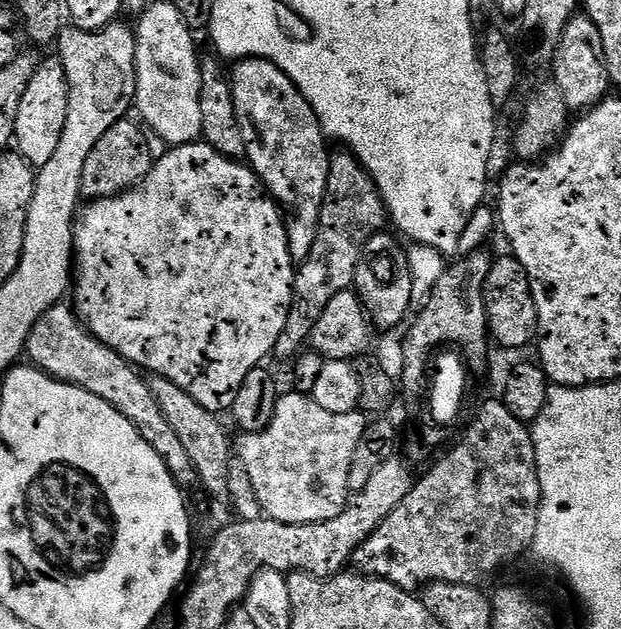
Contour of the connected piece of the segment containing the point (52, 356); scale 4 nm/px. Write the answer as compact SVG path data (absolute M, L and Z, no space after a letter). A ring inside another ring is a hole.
M68 306L53 307L39 320L35 329L31 329L25 355L38 371L58 379L60 383L87 389L87 393L95 393L95 397L107 401L111 409L123 413L123 417L135 425L139 437L143 437L143 441L147 441L147 445L151 445L151 449L163 457L163 463L175 477L192 472L187 451L180 444L175 429L167 423L167 417L163 417L163 409L159 409L159 401L155 401L146 376L119 353L115 353L115 349L97 340Z

